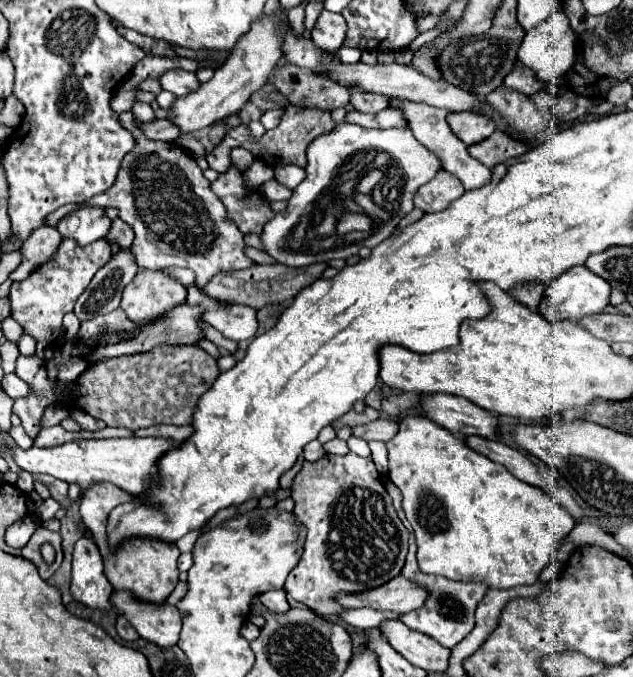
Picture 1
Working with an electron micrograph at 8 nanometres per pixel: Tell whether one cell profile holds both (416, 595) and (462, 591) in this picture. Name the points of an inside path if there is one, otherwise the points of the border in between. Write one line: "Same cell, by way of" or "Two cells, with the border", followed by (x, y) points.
Two cells, with the border (401, 575), (406, 576), (409, 580), (418, 582), (430, 591), (430, 597), (427, 598), (426, 604), (419, 608), (419, 611), (402, 615)

